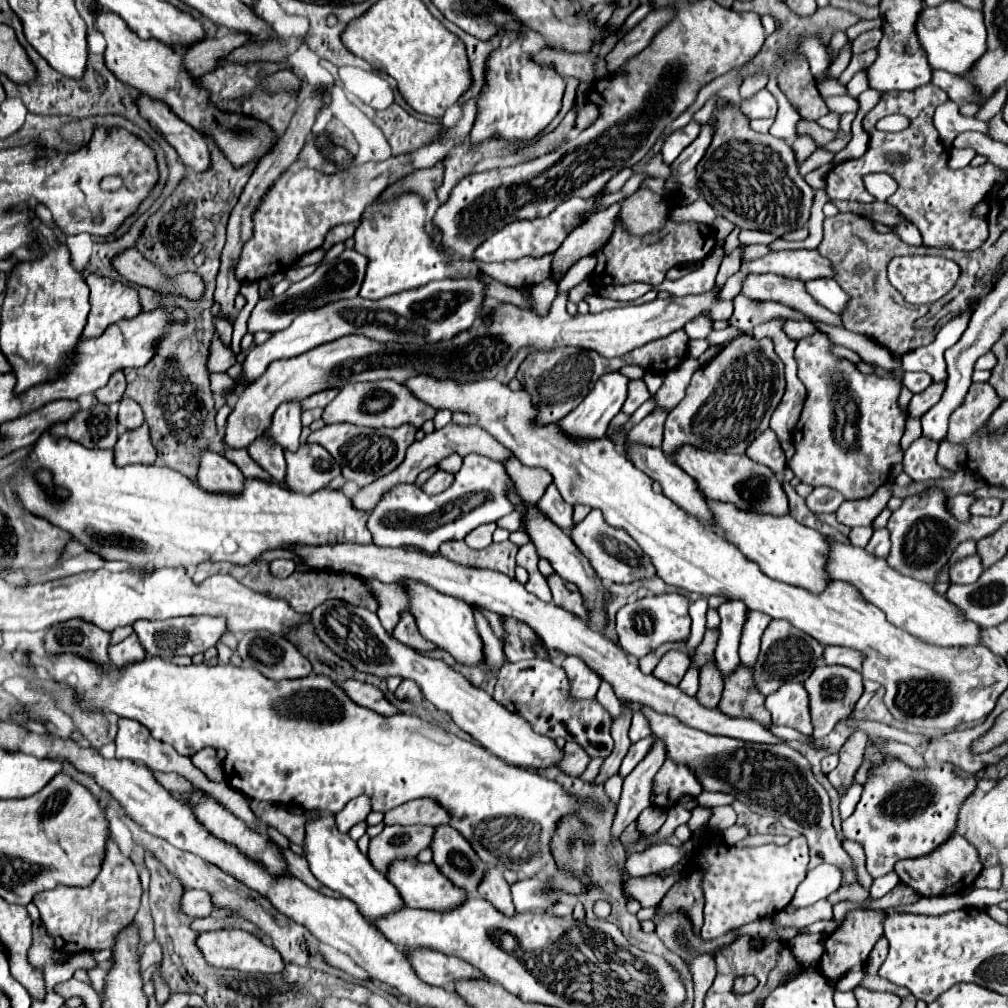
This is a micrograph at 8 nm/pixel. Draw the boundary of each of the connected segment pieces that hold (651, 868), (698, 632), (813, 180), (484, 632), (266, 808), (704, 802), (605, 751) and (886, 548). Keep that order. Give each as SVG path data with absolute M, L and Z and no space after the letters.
M660 844L660 846L650 846L644 852L630 854L626 862L626 868L632 876L646 876L654 872L664 872L674 868L682 860L682 850L674 848L670 844Z
M698 598L696 602L690 604L692 632L690 632L690 638L686 640L686 652L692 652L692 648L696 648L700 644L700 640L702 640L702 634L706 630L706 610L708 610L706 598Z
M828 162L828 164L824 164L824 166L820 166L820 168L816 168L816 170L812 170L810 174L806 174L806 182L814 188L814 190L818 190L818 188L822 188L824 186L824 178L826 178L826 174L832 170L832 162Z
M474 612L474 616L476 616L476 626L478 626L480 636L482 636L482 642L484 642L486 664L492 666L492 668L500 668L500 666L502 666L502 658L504 658L502 644L500 644L500 640L492 634L486 618L484 618L480 612Z
M252 802L250 804L252 812L264 820L264 824L274 826L278 832L282 832L290 842L304 846L304 822L306 818L300 814L290 814L288 806L272 806L272 804L264 804L264 802Z
M704 790L698 796L698 804L700 806L710 806L710 808L724 806L724 804L730 804L730 802L734 802L734 796L732 794L724 794L724 792L706 792Z
M532 658L520 662L506 662L500 668L494 698L510 712L520 714L524 720L528 720L538 734L550 736L552 740L562 736L564 740L580 744L590 754L590 758L606 758L614 746L614 740L610 736L612 726L610 714L596 700L588 702L572 700L568 696L568 690L570 684L560 664Z
M876 530L866 548L868 548L868 552L872 552L874 556L888 558L888 552L890 552L890 536L888 536L888 530Z

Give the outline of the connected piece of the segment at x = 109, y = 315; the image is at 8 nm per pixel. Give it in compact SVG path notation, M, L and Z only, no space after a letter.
M88 274L86 284L90 286L92 308L82 340L98 338L106 330L106 326L116 324L120 320L130 320L140 312L138 292L134 288L96 274Z

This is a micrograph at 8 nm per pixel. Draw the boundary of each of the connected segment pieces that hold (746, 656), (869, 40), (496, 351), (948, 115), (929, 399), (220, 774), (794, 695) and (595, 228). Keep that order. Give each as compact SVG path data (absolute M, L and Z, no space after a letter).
M748 610L748 620L744 622L744 632L740 640L740 662L746 668L754 668L756 656L760 654L760 638L768 624L770 624L770 616Z
M878 28L874 30L868 30L868 32L862 32L854 42L852 42L852 50L854 54L860 54L860 52L866 52L870 48L874 48L882 38L882 32Z
M716 290L686 298L656 298L654 302L646 302L642 306L626 306L586 316L570 316L566 312L566 296L566 292L558 294L552 308L544 316L536 314L534 310L500 302L492 306L494 318L488 320L488 324L484 324L484 320L476 320L472 328L460 332L460 336L454 336L452 340L440 340L440 344L424 344L416 348L416 344L378 342L366 336L342 336L340 340L332 340L332 344L320 344L320 348L312 348L312 352L304 352L292 360L276 360L268 366L264 376L256 380L256 384L250 384L238 394L238 402L234 404L226 422L224 444L228 448L246 448L252 440L256 440L256 436L264 434L272 422L272 412L282 402L304 400L314 392L340 388L348 382L390 378L404 384L404 380L408 380L408 376L416 376L416 372L428 372L428 376L436 376L436 380L442 376L452 376L452 380L488 380L496 378L496 374L518 354L520 348L540 352L544 348L552 350L562 346L578 346L600 352L604 358L614 358L684 328L684 324L700 312L710 312L712 320L732 316L732 302L718 302Z
M948 100L944 106L940 104L934 114L934 126L940 134L940 140L946 148L952 148L952 140L964 132L964 130L980 130L984 134L990 132L990 122L978 120L978 118L966 118L958 112L958 104Z
M944 382L932 384L932 386L928 386L928 390L914 394L910 404L908 404L908 416L910 418L922 418L940 400L942 392L944 392Z
M204 748L200 752L196 752L192 756L192 764L196 768L200 768L210 780L224 780L224 770L218 768L218 760L216 760L216 748Z
M782 684L766 698L766 710L772 714L772 722L776 726L790 726L802 734L812 734L808 692L802 684Z
M625 199L592 215L567 236L554 254L552 268L555 274L565 274L580 258L592 254L606 244L614 230L615 217Z

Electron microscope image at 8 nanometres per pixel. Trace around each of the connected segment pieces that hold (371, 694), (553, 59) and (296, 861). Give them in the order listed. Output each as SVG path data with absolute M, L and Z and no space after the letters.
M348 680L344 684L340 684L346 694L360 706L366 706L382 716L394 716L399 714L400 710L396 704L392 704L376 686L366 684L366 682L358 682L358 680Z
M548 48L540 50L534 60L540 64L554 64L554 68L562 76L576 76L582 82L588 82L594 78L594 58L596 52L590 54L568 54L560 48Z
M284 850L284 858L286 858L286 864L288 864L288 870L298 878L298 880L304 880L304 884L316 888L318 892L326 894L326 896L332 896L332 898L338 898L340 894L338 892L332 892L328 888L324 888L310 872L308 868L308 860L304 860L304 856L296 856L292 850Z

